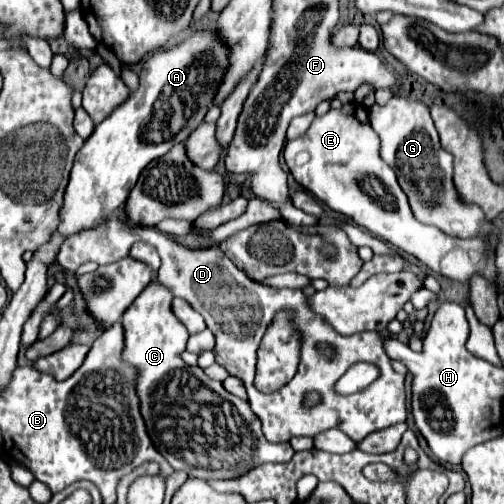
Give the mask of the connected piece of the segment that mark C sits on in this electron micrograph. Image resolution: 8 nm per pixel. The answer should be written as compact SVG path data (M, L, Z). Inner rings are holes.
M150 283L138 297L132 307L124 313L122 327L124 327L124 351L122 359L136 371L136 395L140 399L140 413L148 427L148 435L154 447L164 455L164 459L176 469L186 471L190 477L200 479L234 479L246 473L250 467L274 461L290 461L294 451L290 443L270 443L264 439L260 419L252 413L246 401L230 395L228 391L218 387L218 383L190 383L186 363L182 361L182 351L186 349L188 331L186 327L174 317L172 309L172 293L160 285Z

